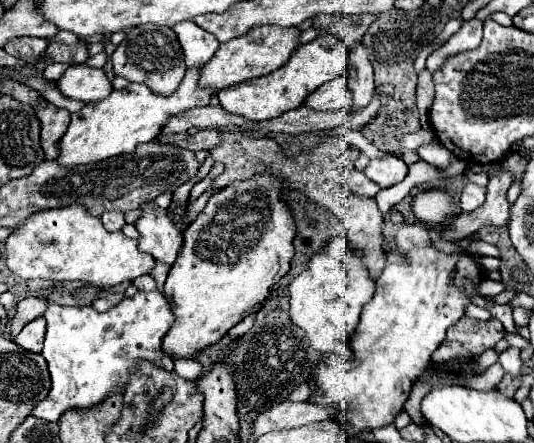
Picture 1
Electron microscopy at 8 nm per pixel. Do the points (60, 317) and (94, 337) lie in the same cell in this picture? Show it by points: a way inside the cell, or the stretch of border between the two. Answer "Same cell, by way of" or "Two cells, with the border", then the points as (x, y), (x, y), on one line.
Same cell, by way of (62, 329)

